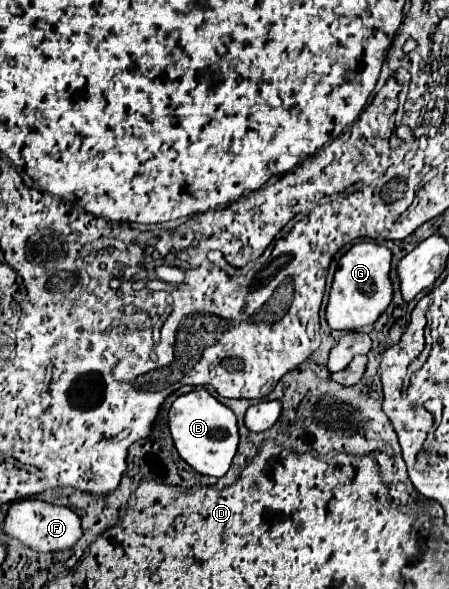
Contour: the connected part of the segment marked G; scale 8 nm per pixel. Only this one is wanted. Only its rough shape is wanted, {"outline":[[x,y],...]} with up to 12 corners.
{"outline":[[357,242],[341,258],[325,318],[373,324],[391,302],[391,250]]}

